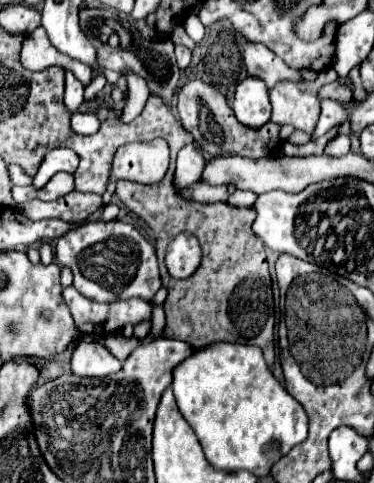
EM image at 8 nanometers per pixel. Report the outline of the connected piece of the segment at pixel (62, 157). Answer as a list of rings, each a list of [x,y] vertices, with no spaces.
[[[60,147],[60,149],[52,149],[46,153],[36,177],[34,177],[34,187],[44,187],[52,175],[60,173],[60,171],[66,171],[66,173],[74,173],[78,169],[78,163],[80,163],[80,157],[68,149],[68,147]]]

